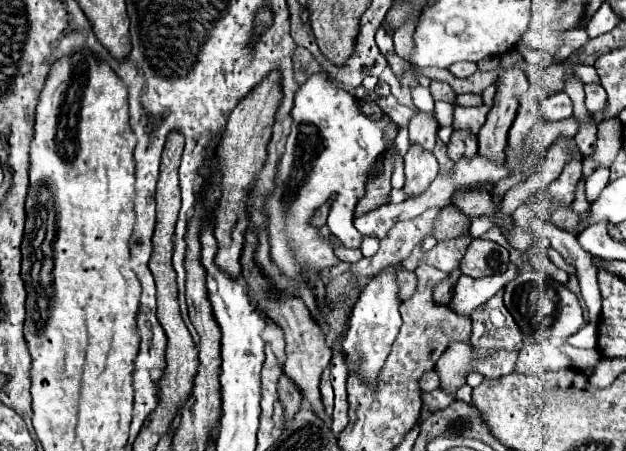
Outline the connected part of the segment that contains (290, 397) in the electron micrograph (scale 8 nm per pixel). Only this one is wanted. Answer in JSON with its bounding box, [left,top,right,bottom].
[278,375,302,419]

